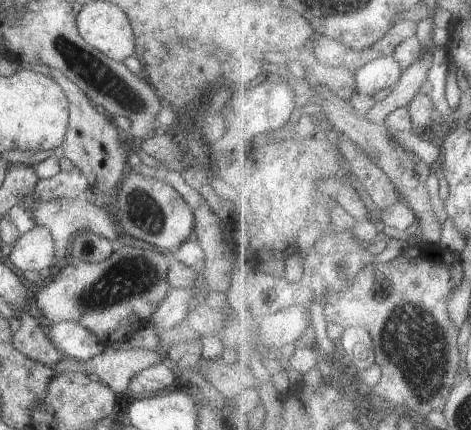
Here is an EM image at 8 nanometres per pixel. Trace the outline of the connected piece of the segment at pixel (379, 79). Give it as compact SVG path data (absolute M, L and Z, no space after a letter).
M395 54L377 58L356 74L359 92L376 96L380 91L390 91L400 82L403 72L403 66Z

